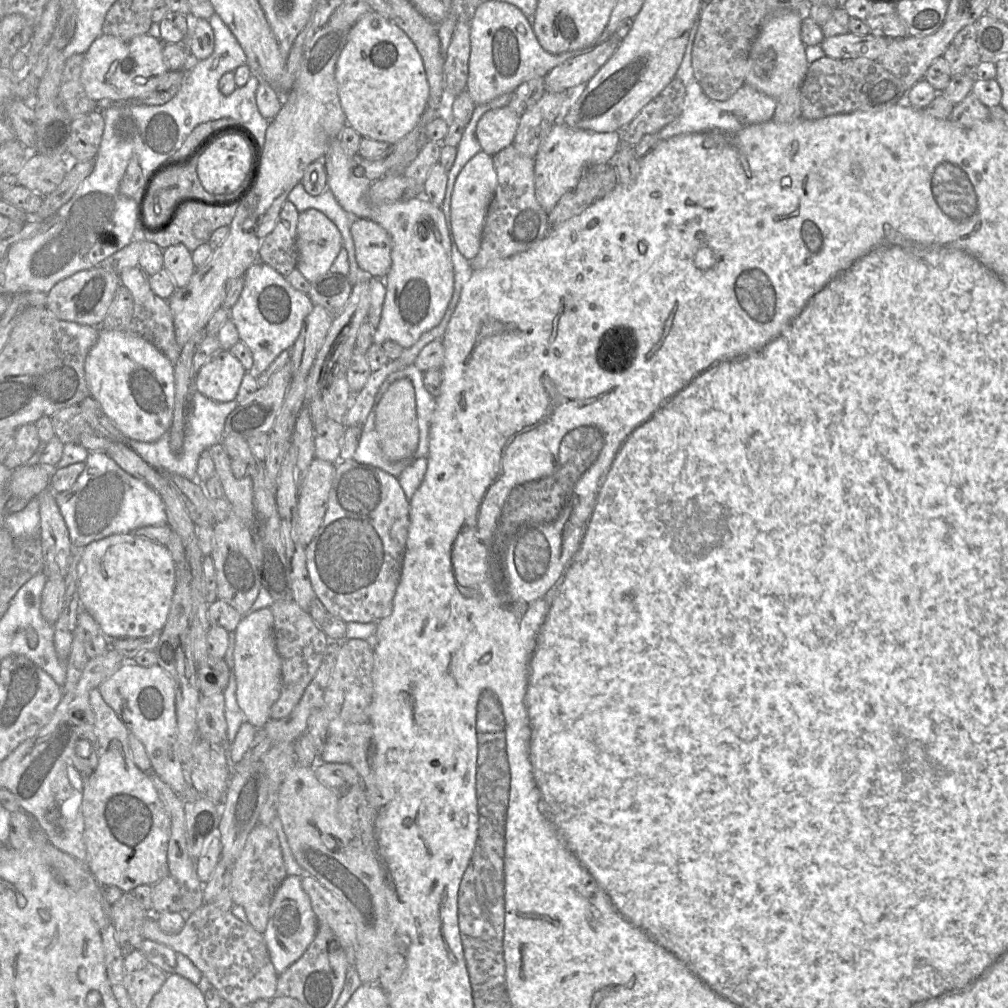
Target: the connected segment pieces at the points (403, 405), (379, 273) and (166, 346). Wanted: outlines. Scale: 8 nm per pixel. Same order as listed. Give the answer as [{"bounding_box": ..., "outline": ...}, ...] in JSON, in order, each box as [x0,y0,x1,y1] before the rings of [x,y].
[{"bounding_box":[374,378,419,462],"outline":[[[402,378],[392,383],[379,402],[374,404],[376,430],[383,457],[388,462],[398,462],[413,457],[419,443],[415,390],[412,382]]]},{"bounding_box":[351,219,393,279],"outline":[[[353,219],[351,234],[356,260],[365,276],[384,279],[392,266],[393,243],[389,233],[368,219]]]},{"bounding_box":[120,266,182,365],"outline":[[[139,266],[124,269],[120,273],[120,284],[131,292],[134,301],[132,319],[125,331],[137,335],[154,345],[174,365],[180,357],[182,348],[176,341],[174,320],[168,300],[160,298],[152,291],[149,275]]]}]

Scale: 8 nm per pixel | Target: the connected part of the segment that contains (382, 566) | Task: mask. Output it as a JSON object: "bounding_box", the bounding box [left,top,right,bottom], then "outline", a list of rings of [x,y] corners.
{"bounding_box":[305,458,409,623],"outline":[[[354,458],[336,462],[323,522],[305,547],[311,585],[328,613],[346,623],[378,622],[390,613],[402,572],[409,509],[397,477]]]}

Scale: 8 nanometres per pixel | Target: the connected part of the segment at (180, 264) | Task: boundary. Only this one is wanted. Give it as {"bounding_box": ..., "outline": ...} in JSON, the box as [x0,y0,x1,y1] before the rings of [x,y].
{"bounding_box":[164,245,196,288],"outline":[[[172,245],[164,249],[164,269],[170,274],[177,288],[186,286],[196,268],[192,253],[183,245]]]}

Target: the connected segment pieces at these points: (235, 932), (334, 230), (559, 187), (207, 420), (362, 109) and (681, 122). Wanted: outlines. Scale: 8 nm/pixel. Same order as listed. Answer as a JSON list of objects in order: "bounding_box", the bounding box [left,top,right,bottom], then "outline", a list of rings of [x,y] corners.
[{"bounding_box":[142,903,278,1006],"outline":[[[203,903],[196,911],[186,915],[184,926],[176,934],[164,933],[159,928],[155,916],[150,914],[143,924],[142,935],[144,940],[164,944],[177,954],[181,953],[187,956],[202,975],[208,978],[220,997],[232,1006],[251,1005],[257,1000],[272,1000],[276,996],[278,974],[270,959],[263,934],[256,931],[249,923],[236,918],[230,910],[224,911],[213,905]]]},{"bounding_box":[296,208,343,282],"outline":[[[314,208],[300,212],[296,243],[297,269],[309,282],[329,272],[343,247],[337,226],[324,213]]]},{"bounding_box":[535,121,621,214],"outline":[[[558,121],[542,142],[535,157],[535,193],[542,208],[549,214],[560,198],[573,190],[588,164],[610,162],[620,148],[621,132],[593,132],[574,129]]]},{"bounding_box":[128,383,238,481],"outline":[[[195,383],[192,403],[193,412],[186,424],[183,446],[178,455],[174,454],[170,449],[169,432],[155,442],[129,440],[128,446],[157,471],[166,474],[177,474],[190,481],[197,481],[197,464],[200,454],[212,445],[222,443],[225,435],[225,421],[238,403],[236,400],[224,403],[211,400],[195,390]]]},{"bounding_box":[335,10,430,145],"outline":[[[372,10],[350,28],[335,78],[347,125],[364,138],[395,145],[417,125],[428,105],[430,87],[417,47],[395,23]]]},{"bounding_box":[658,19,777,142],"outline":[[[698,19],[691,29],[684,57],[676,74],[676,78],[681,80],[686,90],[683,111],[677,119],[659,131],[658,142],[683,134],[707,131],[737,132],[748,126],[765,123],[773,119],[777,100],[757,91],[747,84],[744,84],[741,88],[739,88],[726,101],[711,99],[703,92],[695,78],[692,66],[692,48],[697,29]]]}]

